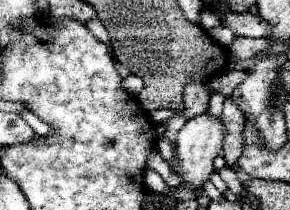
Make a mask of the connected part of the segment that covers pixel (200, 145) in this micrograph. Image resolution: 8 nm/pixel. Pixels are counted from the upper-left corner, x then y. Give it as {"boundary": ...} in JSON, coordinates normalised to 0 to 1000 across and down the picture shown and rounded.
{"boundary":[[[710,538],[662,557],[614,633],[607,652],[607,786],[600,814],[614,824],[614,843],[628,852],[628,881],[655,890],[662,910],[703,890],[703,871],[717,862],[724,824],[738,814],[731,767],[752,748],[759,710],[766,710],[766,662],[772,662],[772,595],[759,567],[731,567]]]}

